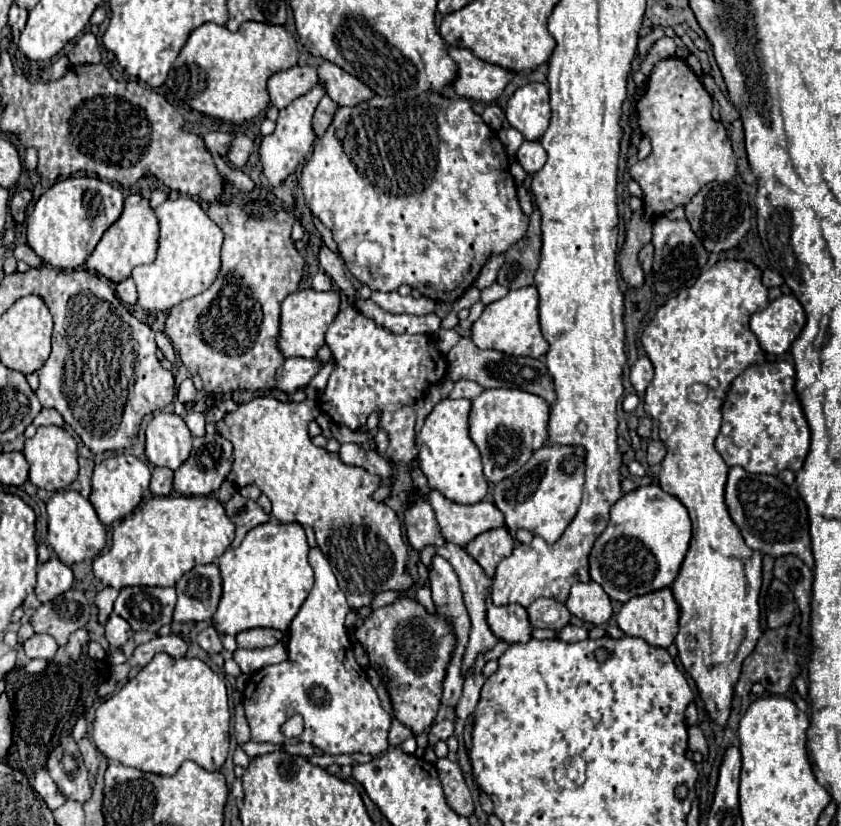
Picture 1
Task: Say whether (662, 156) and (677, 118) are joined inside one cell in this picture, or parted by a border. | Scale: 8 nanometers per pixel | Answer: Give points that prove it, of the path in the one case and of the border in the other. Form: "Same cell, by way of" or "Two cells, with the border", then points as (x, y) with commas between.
Same cell, by way of (673, 138)

